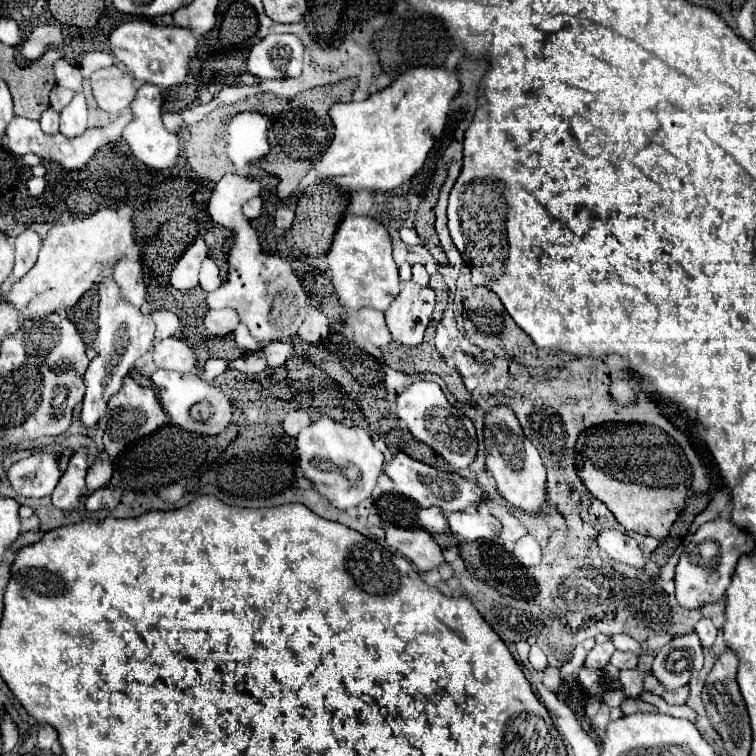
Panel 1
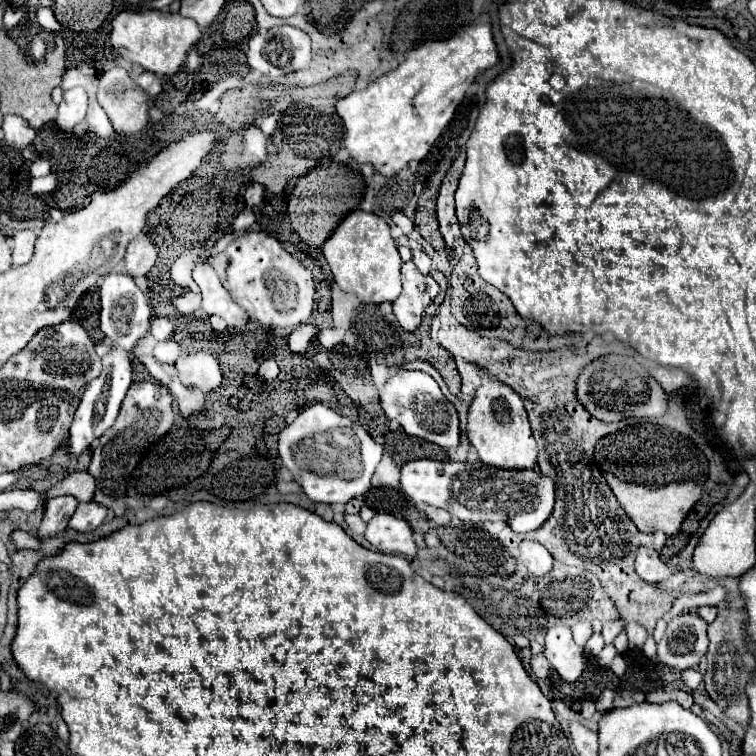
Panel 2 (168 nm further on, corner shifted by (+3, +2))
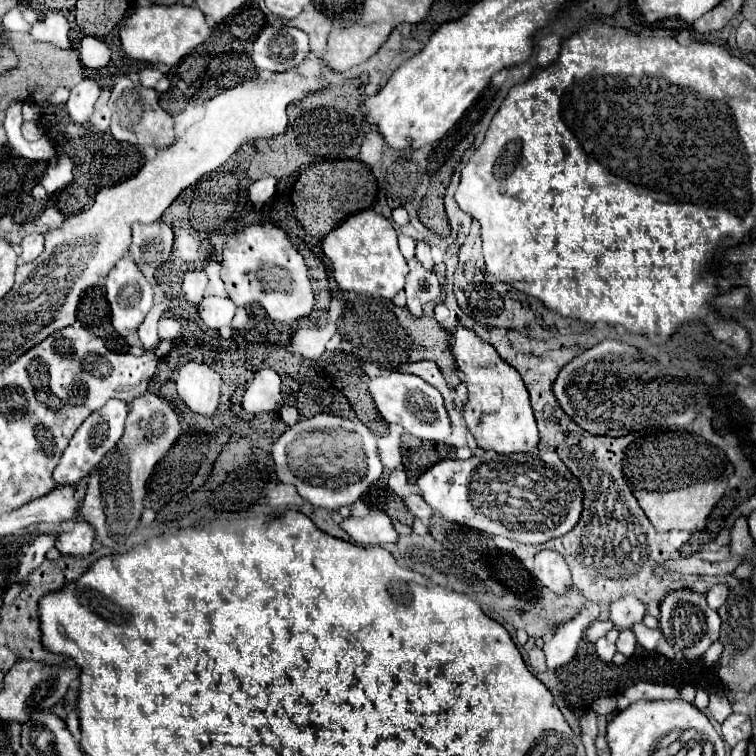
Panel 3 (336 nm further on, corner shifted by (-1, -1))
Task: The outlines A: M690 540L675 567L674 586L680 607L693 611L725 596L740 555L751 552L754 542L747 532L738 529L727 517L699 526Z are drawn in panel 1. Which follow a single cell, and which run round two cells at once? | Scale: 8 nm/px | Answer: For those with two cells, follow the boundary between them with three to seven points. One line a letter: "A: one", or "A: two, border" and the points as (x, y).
A: one

